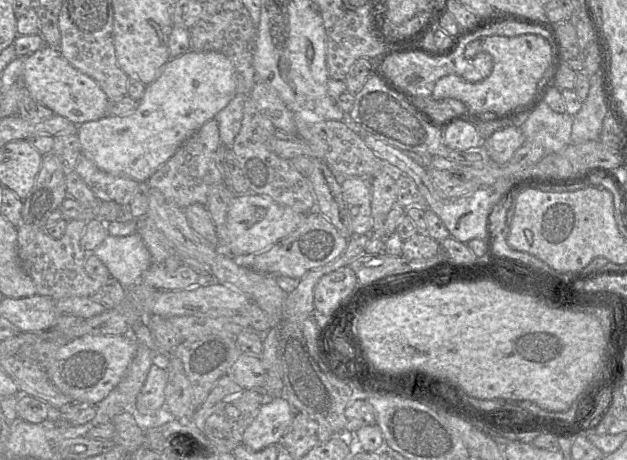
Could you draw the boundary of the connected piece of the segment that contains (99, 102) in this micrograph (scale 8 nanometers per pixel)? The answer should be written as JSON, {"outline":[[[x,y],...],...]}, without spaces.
{"outline":[[[46,45],[24,58],[23,83],[38,103],[78,126],[108,115],[109,99],[104,91],[95,80],[74,68],[57,48]]]}

